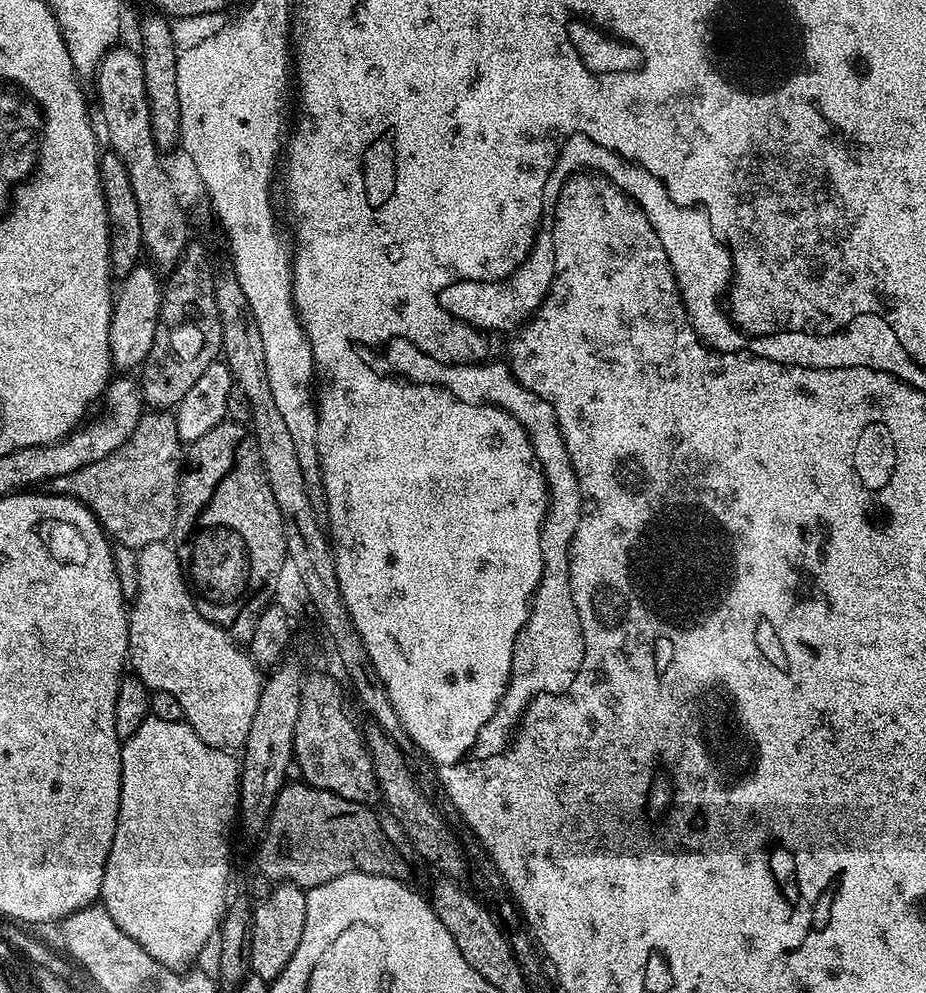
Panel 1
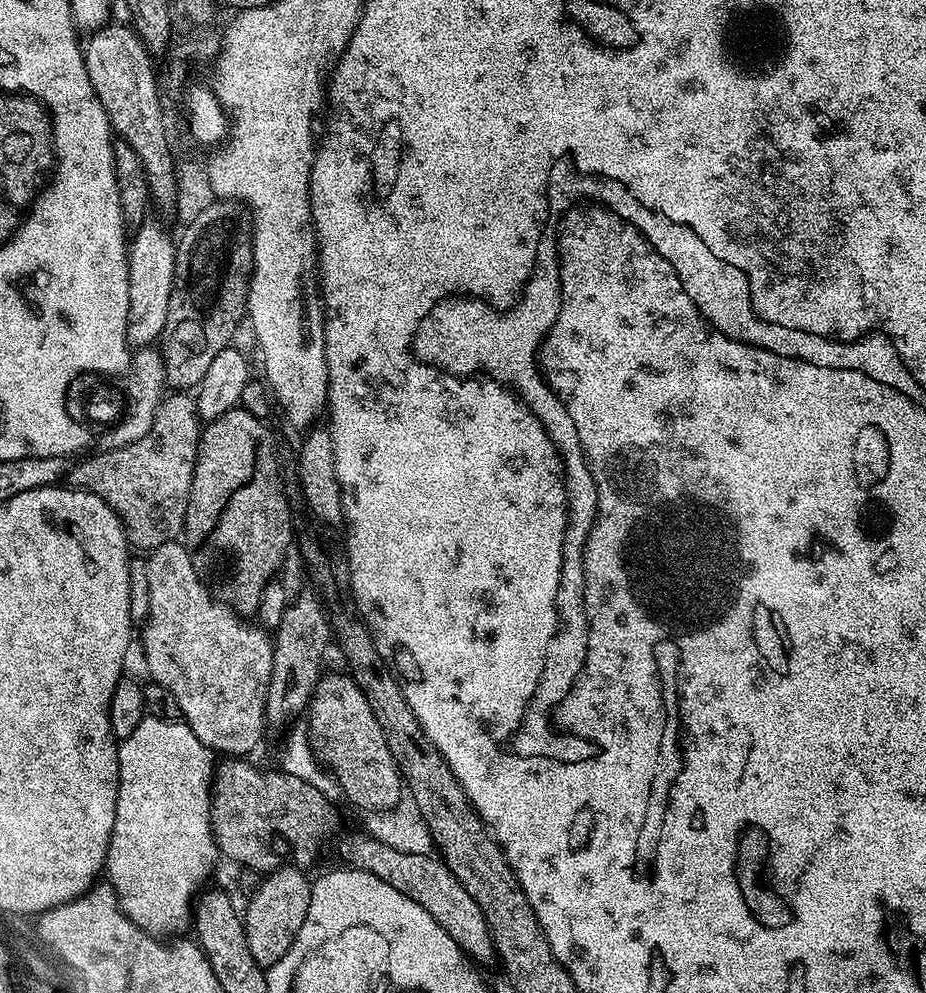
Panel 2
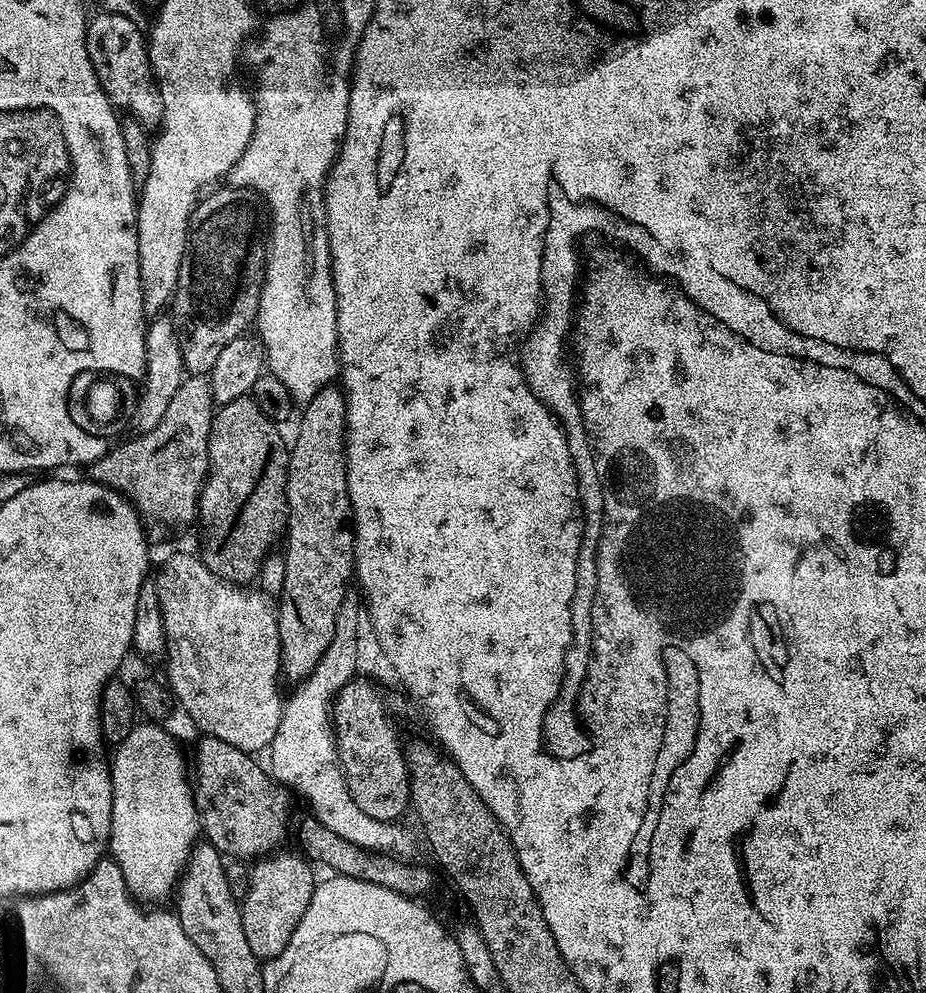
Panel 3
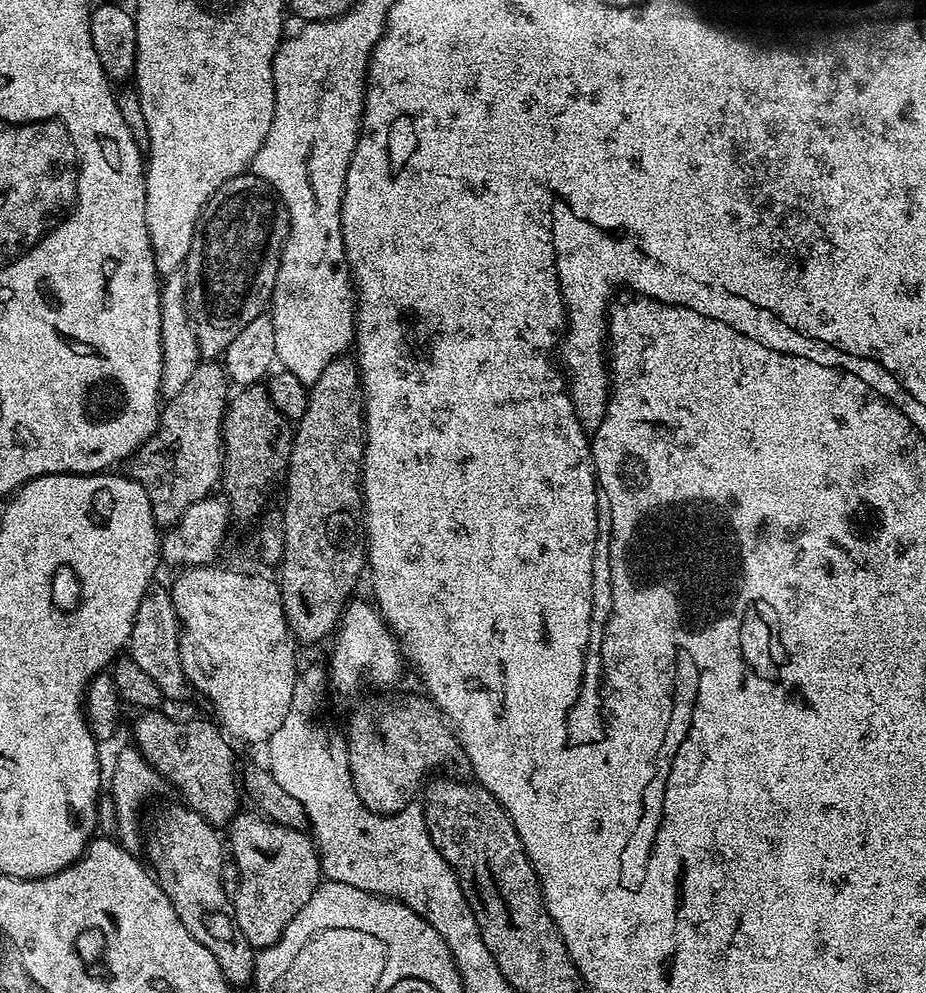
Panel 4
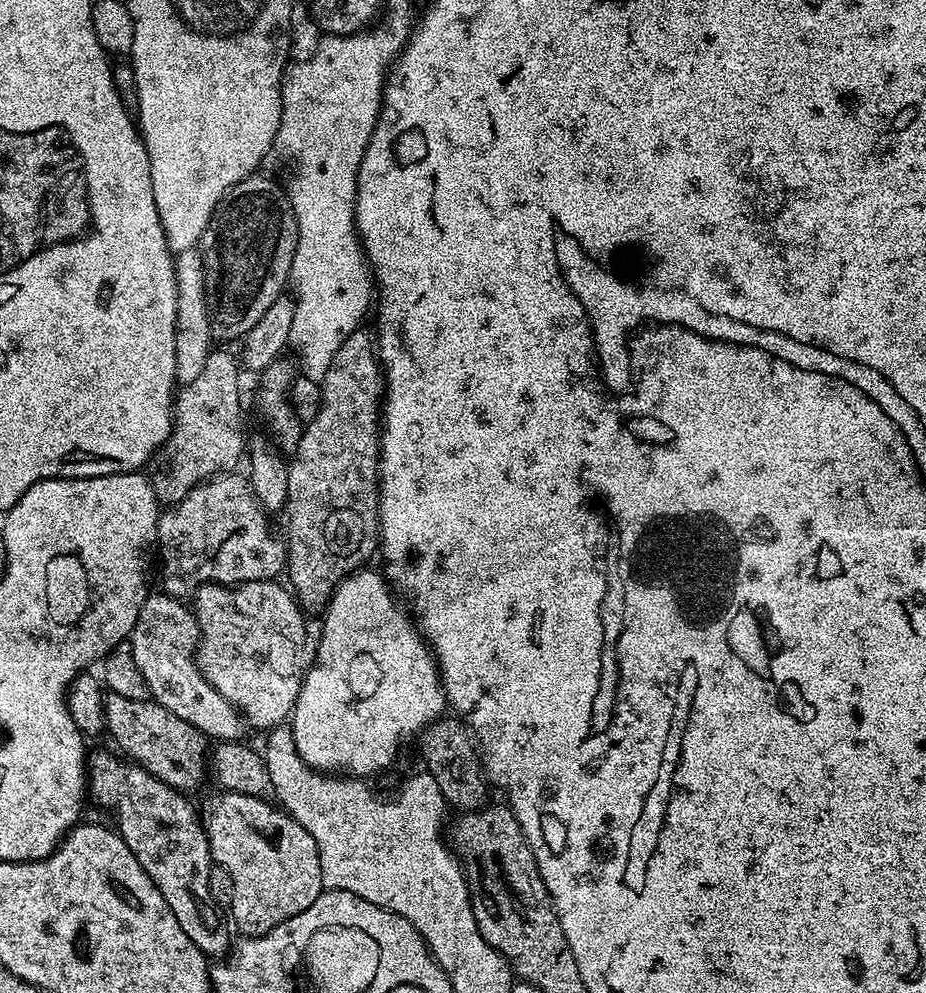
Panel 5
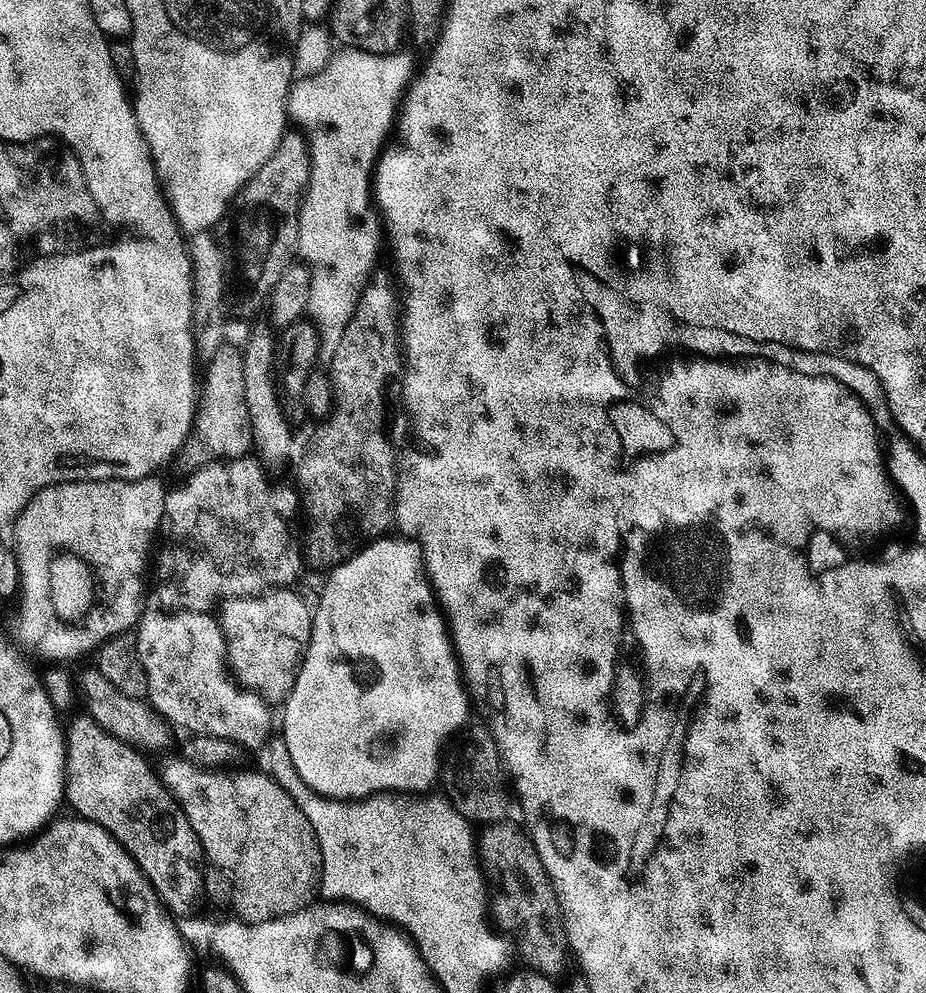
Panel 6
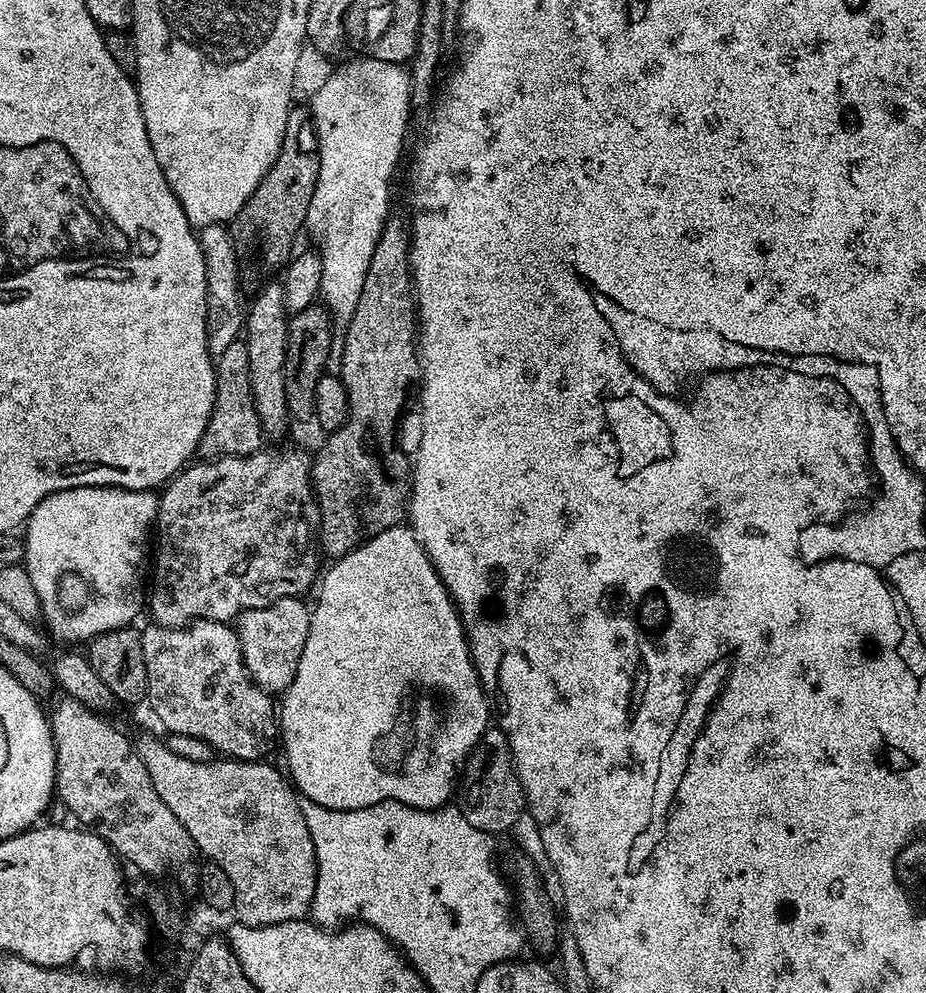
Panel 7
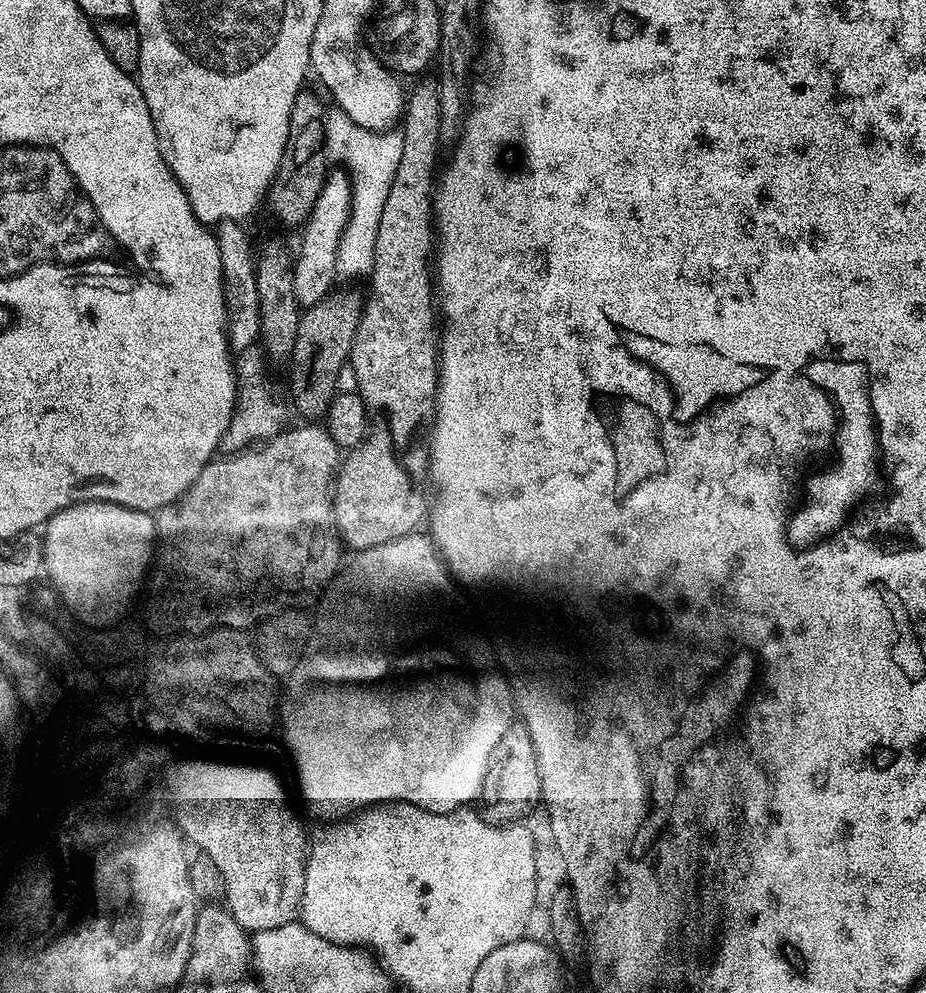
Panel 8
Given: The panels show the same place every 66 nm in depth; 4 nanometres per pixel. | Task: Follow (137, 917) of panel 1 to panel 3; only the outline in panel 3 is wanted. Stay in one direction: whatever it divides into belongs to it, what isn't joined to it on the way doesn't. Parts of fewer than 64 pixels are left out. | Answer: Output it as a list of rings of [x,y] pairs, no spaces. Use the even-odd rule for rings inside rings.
[[[156,722],[137,723],[130,734],[126,734],[123,742],[115,745],[113,752],[116,753],[110,756],[112,821],[107,851],[118,870],[122,870],[122,878],[126,878],[126,886],[133,896],[144,902],[164,902],[160,900],[167,896],[169,899],[173,895],[188,856],[202,832],[200,816],[196,812],[189,761],[188,764],[184,761],[184,752],[176,745],[175,738]]]

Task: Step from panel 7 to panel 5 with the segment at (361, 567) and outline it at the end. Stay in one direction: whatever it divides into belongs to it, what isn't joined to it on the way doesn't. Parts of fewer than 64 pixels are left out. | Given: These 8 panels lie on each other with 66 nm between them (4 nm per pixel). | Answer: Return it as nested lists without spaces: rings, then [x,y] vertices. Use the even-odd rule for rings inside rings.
[[[357,570],[351,576],[347,576],[337,586],[332,594],[332,599],[328,601],[323,609],[324,625],[320,628],[320,645],[316,648],[316,661],[313,664],[311,661],[310,667],[304,673],[304,684],[300,687],[300,693],[296,699],[296,707],[293,708],[290,717],[294,744],[298,754],[307,764],[325,774],[347,773],[352,778],[369,778],[368,776],[374,775],[375,772],[386,771],[395,762],[396,755],[400,752],[400,747],[412,735],[415,737],[417,734],[423,733],[429,724],[433,724],[435,720],[441,719],[446,712],[444,685],[440,682],[440,669],[436,666],[436,657],[432,649],[428,647],[428,642],[424,639],[419,627],[414,623],[413,617],[406,614],[406,612],[404,616],[399,602],[392,597],[393,589],[390,587],[389,581],[381,573],[380,577],[378,573],[368,571]]]

